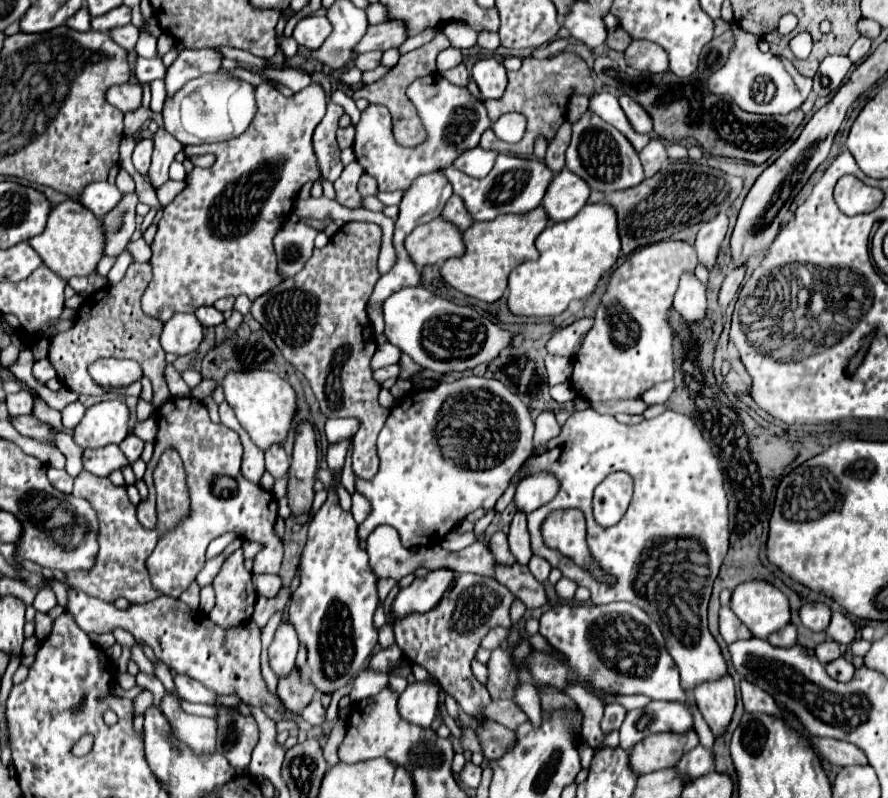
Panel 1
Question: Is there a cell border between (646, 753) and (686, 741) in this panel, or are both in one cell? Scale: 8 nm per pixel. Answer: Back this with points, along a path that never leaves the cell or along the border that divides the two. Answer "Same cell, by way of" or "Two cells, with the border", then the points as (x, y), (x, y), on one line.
Same cell, by way of (666, 743)

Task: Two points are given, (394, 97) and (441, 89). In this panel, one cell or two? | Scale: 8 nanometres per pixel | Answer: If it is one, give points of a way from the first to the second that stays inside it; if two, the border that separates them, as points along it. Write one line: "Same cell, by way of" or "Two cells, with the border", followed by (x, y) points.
Two cells, with the border (410, 101), (408, 99), (407, 94), (405, 94), (408, 85), (410, 83), (413, 83), (418, 77), (431, 75), (437, 72)

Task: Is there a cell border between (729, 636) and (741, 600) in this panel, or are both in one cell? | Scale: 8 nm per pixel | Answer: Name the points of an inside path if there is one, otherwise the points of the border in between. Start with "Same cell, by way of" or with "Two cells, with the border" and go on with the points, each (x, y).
Two cells, with the border (729, 605), (736, 614), (736, 617), (750, 630), (753, 636)

